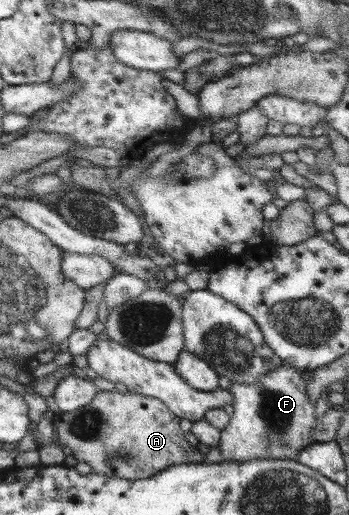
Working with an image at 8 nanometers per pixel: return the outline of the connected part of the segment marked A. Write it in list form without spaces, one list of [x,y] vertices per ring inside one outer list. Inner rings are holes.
[[[117,389],[112,392],[103,390],[91,405],[61,414],[57,422],[59,444],[70,447],[78,461],[91,465],[95,473],[132,481],[143,480],[155,477],[175,465],[203,464],[207,459],[207,454],[201,453],[197,446],[191,445],[189,439],[185,438],[187,432],[181,429],[181,420],[182,417],[159,398],[147,397],[131,391],[122,393]]]

